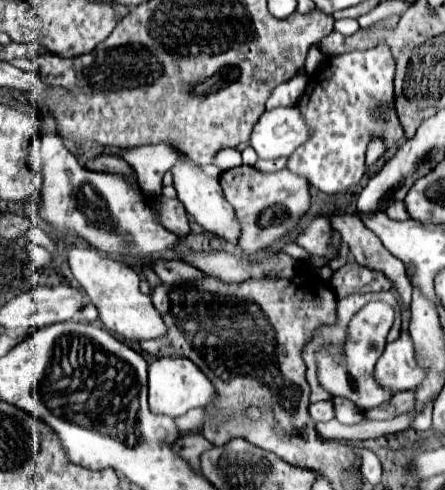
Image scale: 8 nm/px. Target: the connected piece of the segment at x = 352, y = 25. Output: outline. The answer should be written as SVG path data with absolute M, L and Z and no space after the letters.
M341 19L335 21L335 31L343 33L343 35L353 35L359 29L359 23L355 19Z

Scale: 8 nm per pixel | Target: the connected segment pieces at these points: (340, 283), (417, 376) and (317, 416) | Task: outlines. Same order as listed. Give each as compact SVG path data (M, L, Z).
M347 263L333 273L331 289L335 291L337 299L343 299L355 293L363 295L375 291L389 291L391 283L381 273L375 273L367 267L359 267L357 263Z
M407 331L401 333L401 337L395 343L387 343L383 355L379 357L379 361L375 365L375 381L379 381L379 385L383 385L383 389L391 389L393 393L413 389L423 381L423 377L425 377L425 371L415 361L413 341L411 341Z
M317 401L315 403L315 411L311 411L311 417L315 421L331 421L335 417L333 403L331 401Z

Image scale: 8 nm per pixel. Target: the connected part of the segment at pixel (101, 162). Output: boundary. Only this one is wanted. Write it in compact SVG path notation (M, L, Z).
M99 155L95 159L89 159L85 167L93 171L107 171L107 173L127 173L129 171L129 165L121 157L115 157L115 155Z

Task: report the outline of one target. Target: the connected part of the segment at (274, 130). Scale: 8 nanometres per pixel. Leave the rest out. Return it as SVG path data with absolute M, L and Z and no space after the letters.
M277 107L261 115L251 135L251 147L259 159L289 157L309 137L311 133L297 107Z

